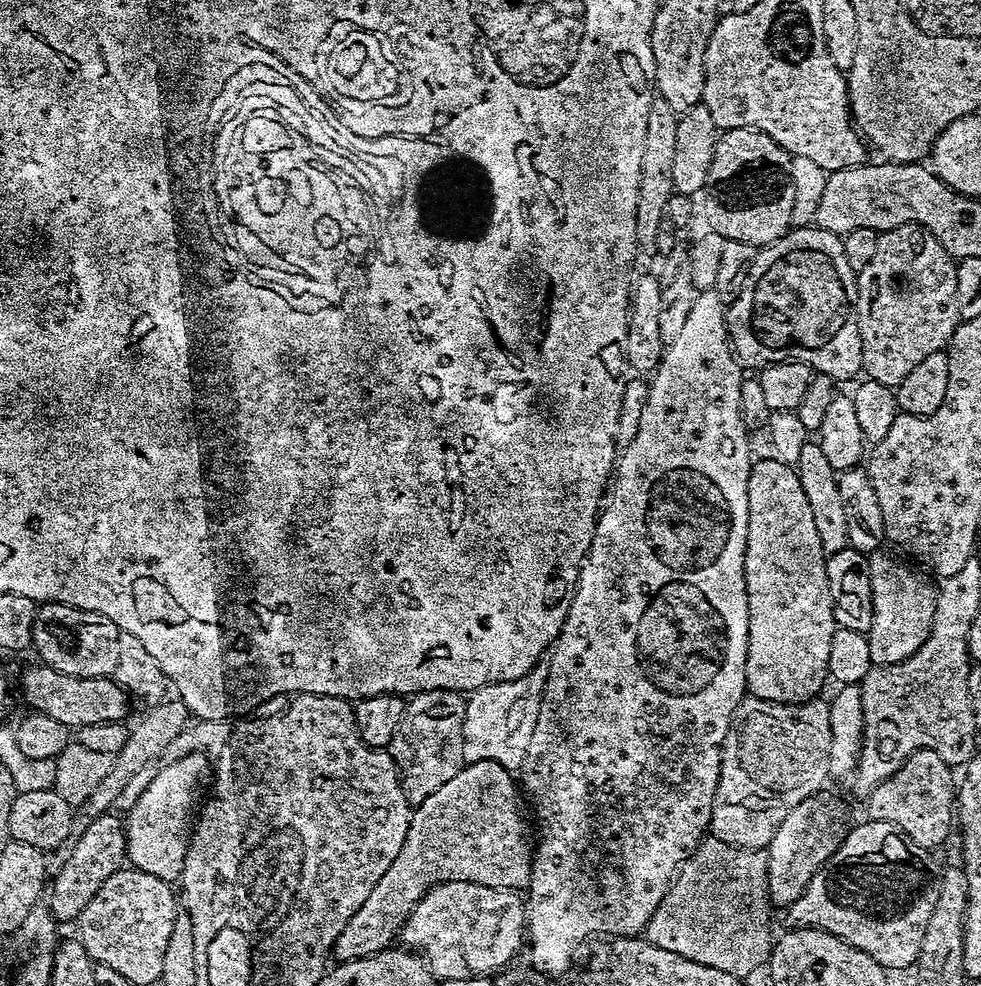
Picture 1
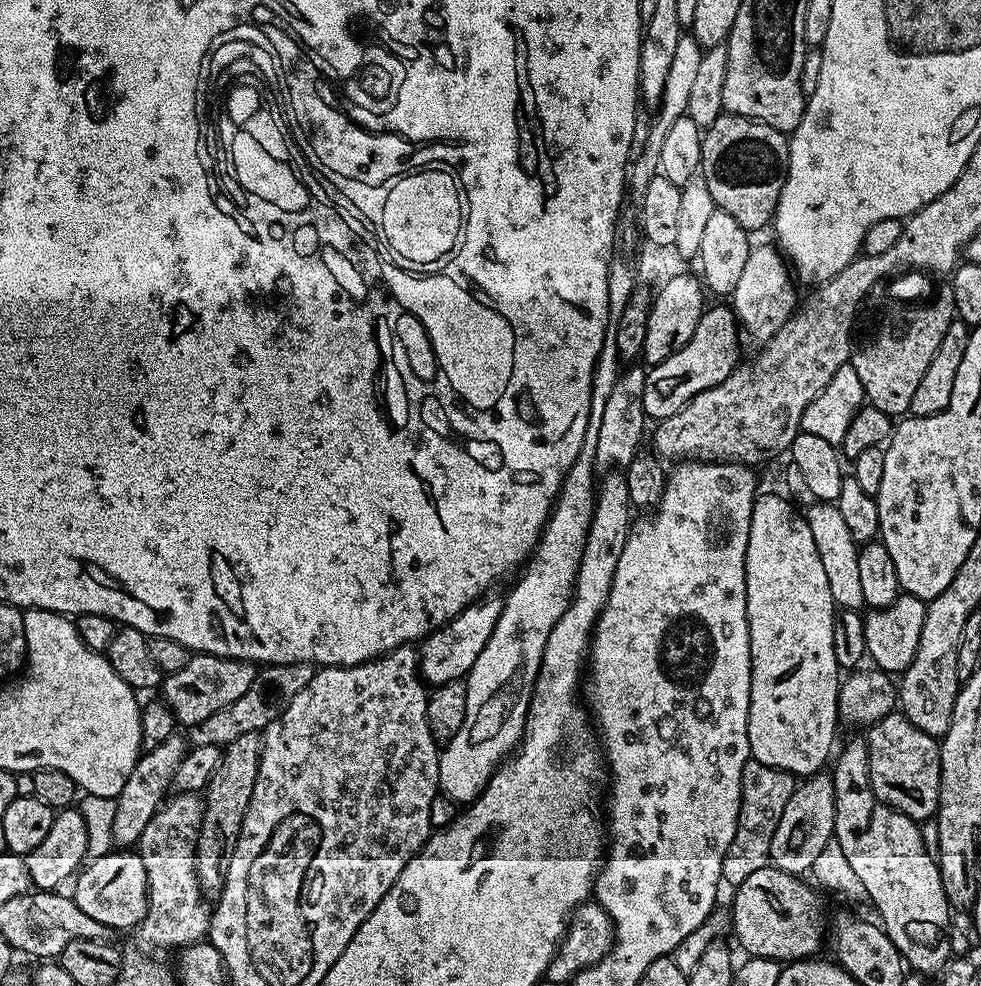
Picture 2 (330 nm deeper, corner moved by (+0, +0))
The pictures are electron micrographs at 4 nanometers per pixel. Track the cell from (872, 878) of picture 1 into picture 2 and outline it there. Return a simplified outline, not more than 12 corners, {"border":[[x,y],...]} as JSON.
{"border":[[769,866],[735,885],[730,928],[749,957],[812,958],[821,893]]}

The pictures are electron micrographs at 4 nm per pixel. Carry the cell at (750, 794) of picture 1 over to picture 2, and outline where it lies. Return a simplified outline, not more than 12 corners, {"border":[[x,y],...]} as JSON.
{"border":[[748,759],[725,885],[769,867],[770,842],[797,777]]}

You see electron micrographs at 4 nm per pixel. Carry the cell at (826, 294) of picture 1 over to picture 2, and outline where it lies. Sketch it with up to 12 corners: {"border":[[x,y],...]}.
{"border":[[705,307],[670,358],[647,369],[645,417],[670,418],[732,375],[731,307]]}

